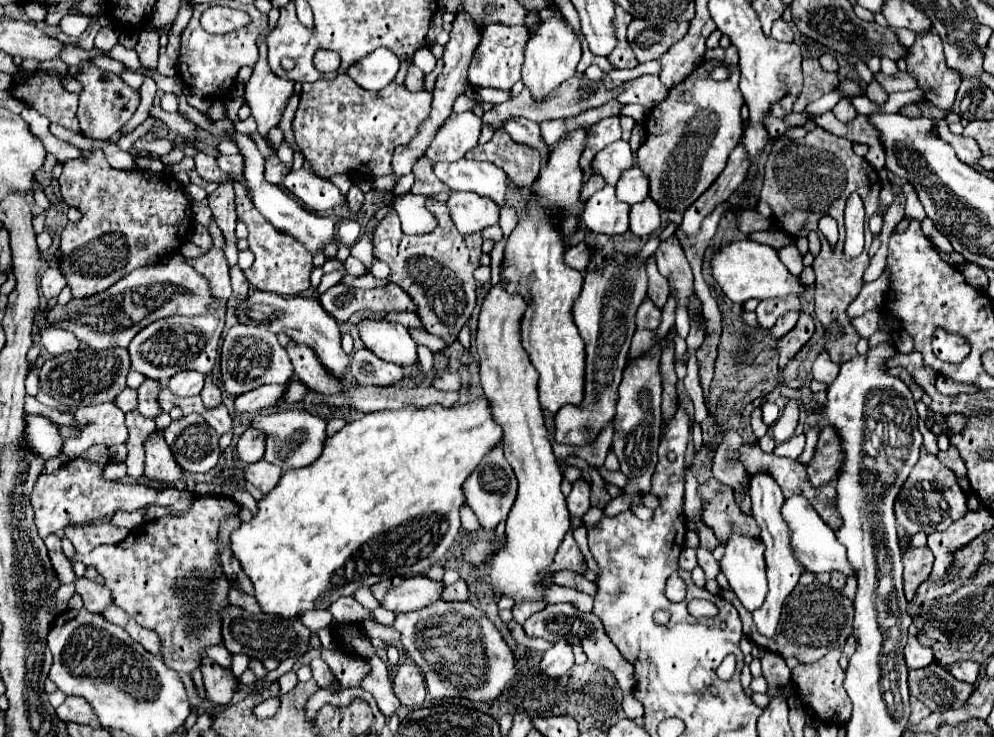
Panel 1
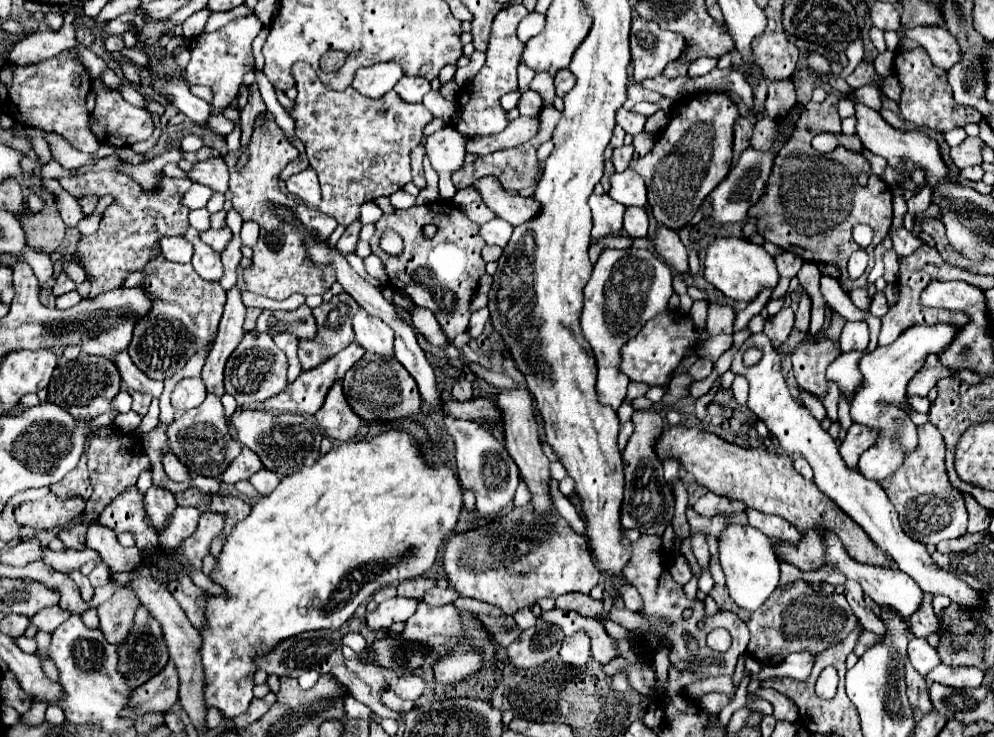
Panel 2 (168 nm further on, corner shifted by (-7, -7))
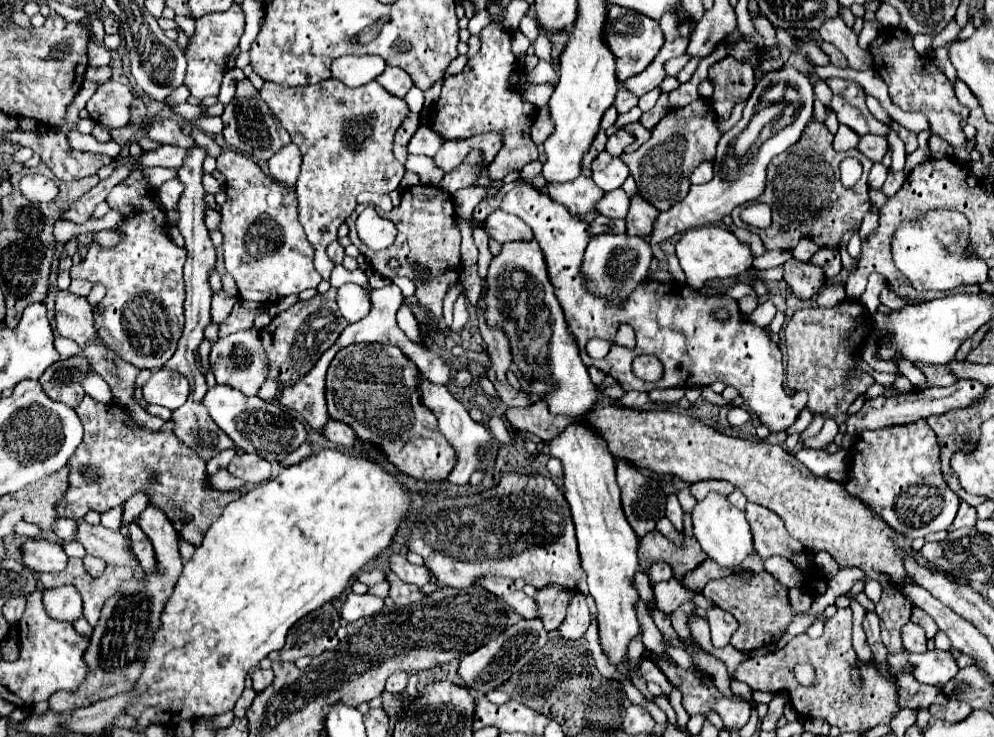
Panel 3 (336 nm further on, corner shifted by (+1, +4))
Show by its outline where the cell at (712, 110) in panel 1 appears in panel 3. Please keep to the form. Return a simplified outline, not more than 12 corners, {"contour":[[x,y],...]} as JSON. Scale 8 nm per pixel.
{"contour":[[712,99],[662,117],[622,153],[640,197],[666,211],[714,161],[722,131]]}

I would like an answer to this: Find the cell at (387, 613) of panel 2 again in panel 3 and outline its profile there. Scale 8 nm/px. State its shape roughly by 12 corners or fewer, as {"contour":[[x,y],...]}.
{"contour":[[350,593],[342,619],[358,621],[384,609],[384,599]]}

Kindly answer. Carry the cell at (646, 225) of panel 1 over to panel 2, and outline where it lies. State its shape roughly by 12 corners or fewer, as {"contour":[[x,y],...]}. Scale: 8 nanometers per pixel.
{"contour":[[626,208],[624,228],[630,238],[648,234],[644,208]]}

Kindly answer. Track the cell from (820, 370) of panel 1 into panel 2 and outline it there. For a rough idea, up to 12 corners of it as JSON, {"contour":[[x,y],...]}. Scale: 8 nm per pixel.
{"contour":[[840,394],[838,421],[847,430],[853,423],[850,405]]}

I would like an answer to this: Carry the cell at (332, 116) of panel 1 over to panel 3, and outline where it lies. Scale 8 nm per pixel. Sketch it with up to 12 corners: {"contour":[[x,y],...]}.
{"contour":[[338,79],[260,97],[302,151],[300,223],[326,247],[362,191],[390,193],[408,103]]}

